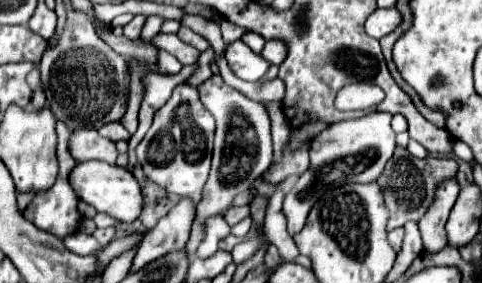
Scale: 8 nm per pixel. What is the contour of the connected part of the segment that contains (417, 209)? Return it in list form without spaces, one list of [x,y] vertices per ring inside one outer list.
[[[395,147],[393,157],[385,165],[385,171],[379,175],[377,183],[381,187],[381,193],[385,195],[385,207],[389,209],[389,223],[387,231],[393,231],[397,227],[403,227],[407,221],[419,221],[427,207],[433,201],[433,193],[441,179],[455,177],[457,173],[457,161],[455,159],[439,159],[439,157],[425,157],[425,159],[413,159],[407,149]]]

